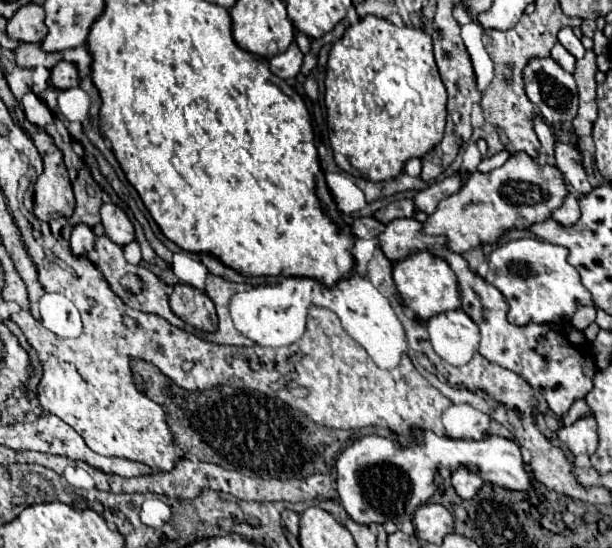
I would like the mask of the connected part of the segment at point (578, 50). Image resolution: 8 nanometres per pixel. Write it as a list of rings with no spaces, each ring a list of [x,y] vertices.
[[[564,27],[564,29],[560,29],[560,33],[558,33],[558,41],[576,57],[576,59],[580,59],[580,57],[584,57],[584,53],[586,53],[586,49],[582,47],[582,43],[580,43],[580,39],[574,35],[574,31],[570,29],[570,27]]]

